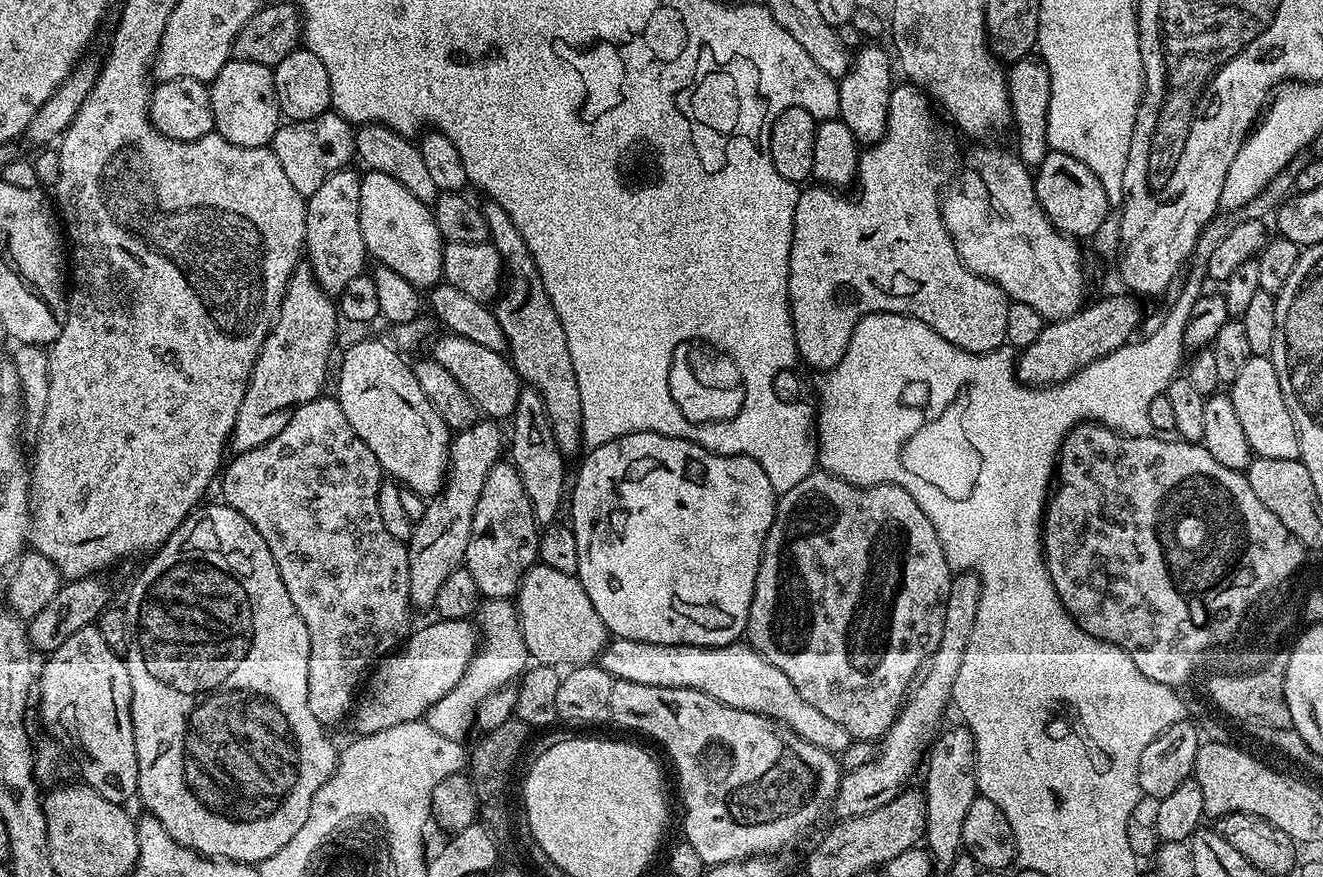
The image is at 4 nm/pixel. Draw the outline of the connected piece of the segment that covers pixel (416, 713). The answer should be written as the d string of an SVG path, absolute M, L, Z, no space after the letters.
M471 619L433 621L425 628L417 627L401 647L385 655L371 669L368 693L355 701L350 713L356 736L378 734L378 730L390 730L390 726L424 718L440 698L459 685L476 652L477 625Z

